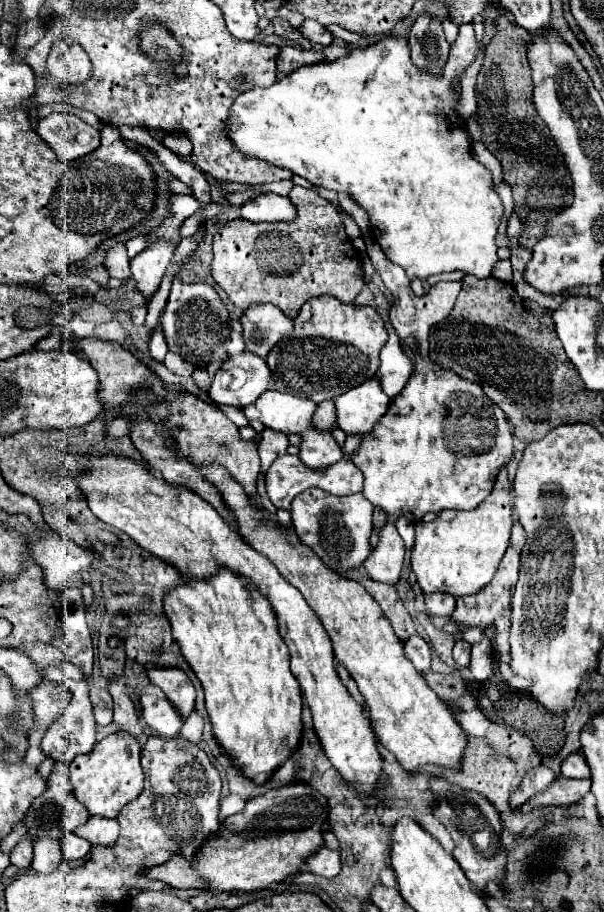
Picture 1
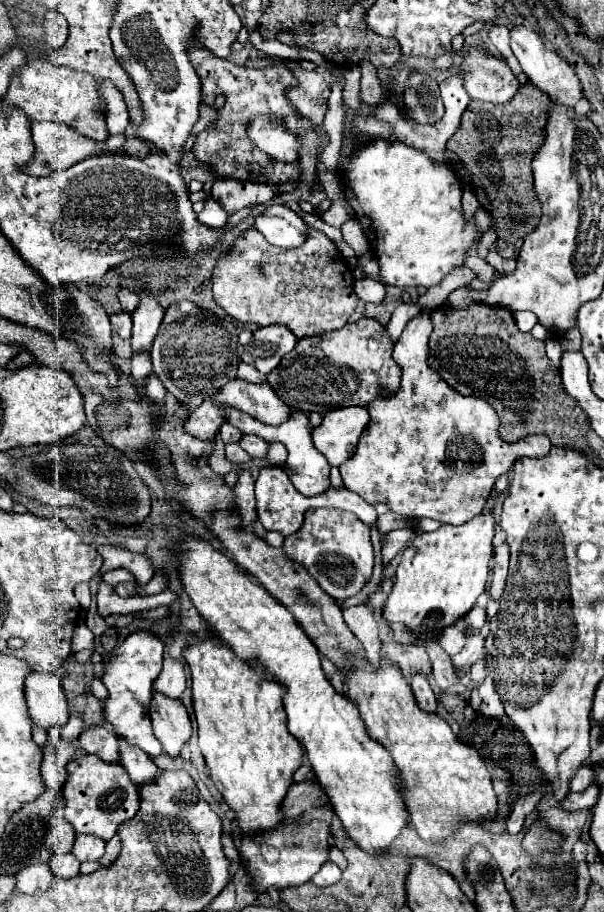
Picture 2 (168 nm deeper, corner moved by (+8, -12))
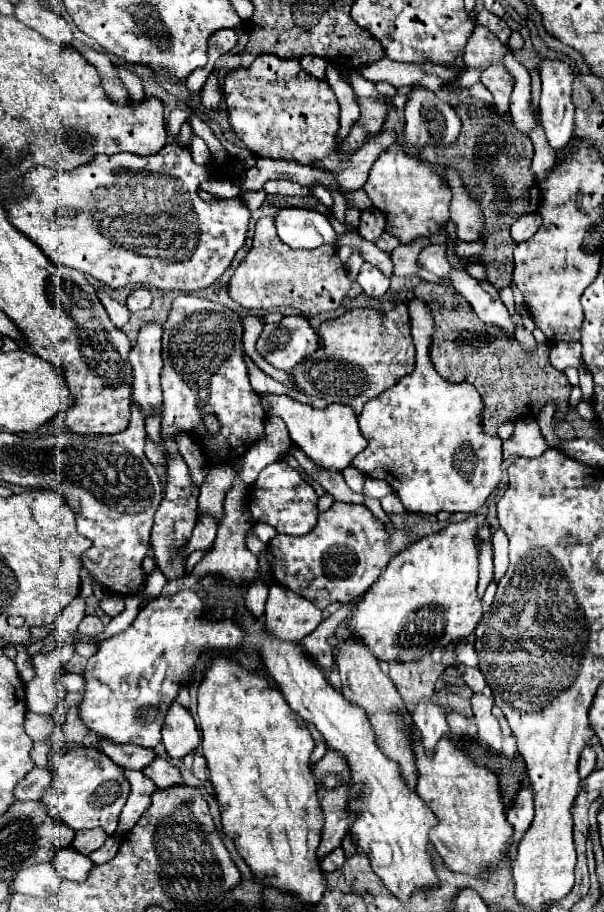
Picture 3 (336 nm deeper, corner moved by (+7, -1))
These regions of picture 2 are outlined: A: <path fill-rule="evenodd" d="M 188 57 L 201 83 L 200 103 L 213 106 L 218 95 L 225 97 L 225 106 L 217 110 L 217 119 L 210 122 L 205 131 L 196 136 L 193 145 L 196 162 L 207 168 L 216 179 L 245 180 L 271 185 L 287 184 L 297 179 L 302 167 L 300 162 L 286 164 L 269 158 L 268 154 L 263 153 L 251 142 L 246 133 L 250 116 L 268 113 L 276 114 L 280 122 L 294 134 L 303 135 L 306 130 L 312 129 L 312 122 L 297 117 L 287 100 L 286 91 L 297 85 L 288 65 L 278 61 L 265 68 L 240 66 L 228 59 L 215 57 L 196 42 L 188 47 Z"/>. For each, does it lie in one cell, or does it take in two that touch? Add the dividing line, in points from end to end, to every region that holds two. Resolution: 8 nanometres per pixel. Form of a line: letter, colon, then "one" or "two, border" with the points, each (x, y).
A: one

